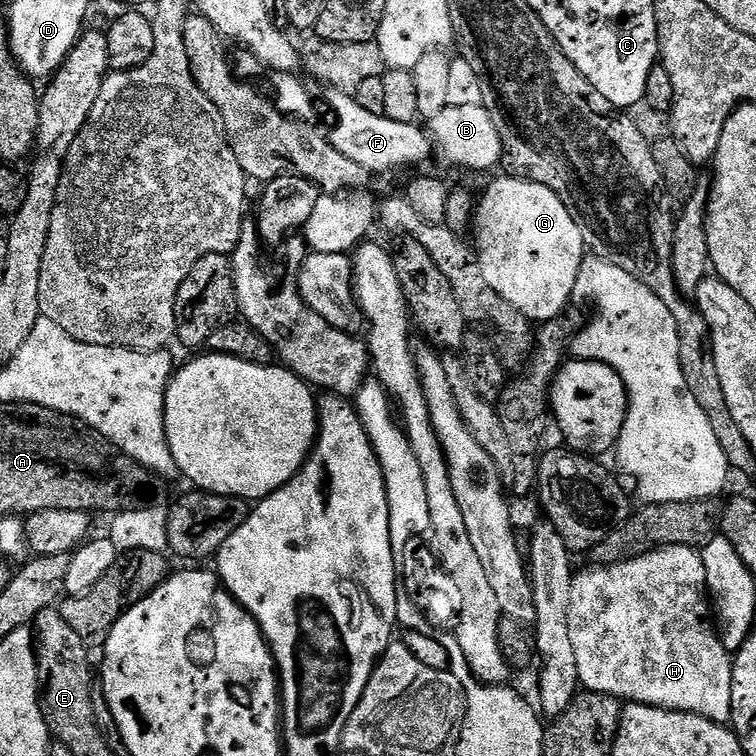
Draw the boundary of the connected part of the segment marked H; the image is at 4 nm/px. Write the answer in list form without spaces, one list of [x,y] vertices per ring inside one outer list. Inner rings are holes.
[[[675,544],[674,546],[670,546],[669,548],[658,548],[654,552],[648,552],[644,556],[639,556],[638,558],[634,558],[633,560],[627,560],[626,562],[622,562],[621,564],[609,564],[607,566],[592,566],[589,567],[589,572],[580,572],[577,571],[574,576],[574,584],[577,589],[580,588],[584,592],[596,592],[596,597],[592,600],[592,609],[588,612],[588,624],[592,627],[592,633],[588,636],[588,644],[592,647],[592,660],[585,659],[583,664],[581,665],[580,670],[580,681],[583,684],[583,687],[590,692],[601,692],[602,694],[610,694],[611,696],[617,696],[622,702],[631,702],[633,704],[649,704],[650,706],[654,706],[655,708],[669,708],[672,712],[693,712],[694,714],[698,714],[702,718],[706,718],[707,720],[712,720],[715,724],[722,724],[725,726],[731,725],[732,722],[732,666],[734,663],[733,653],[730,651],[728,653],[728,648],[726,645],[720,641],[720,636],[716,633],[717,625],[714,623],[712,625],[712,620],[708,617],[708,608],[710,612],[710,593],[708,590],[708,571],[706,570],[706,566],[704,565],[704,557],[701,555],[699,551],[695,548],[688,548],[687,546],[678,546]]]

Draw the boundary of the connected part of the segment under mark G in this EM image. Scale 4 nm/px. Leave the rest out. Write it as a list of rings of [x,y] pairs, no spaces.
[[[504,174],[501,180],[496,180],[484,192],[484,197],[479,197],[474,208],[474,229],[476,228],[476,244],[474,251],[476,259],[480,262],[482,278],[490,282],[490,287],[514,310],[518,310],[530,322],[543,322],[553,320],[561,315],[571,298],[572,292],[577,291],[576,279],[578,270],[582,266],[586,249],[582,230],[578,230],[578,222],[566,210],[562,198],[554,194],[541,184],[529,180],[519,179],[511,174]]]

